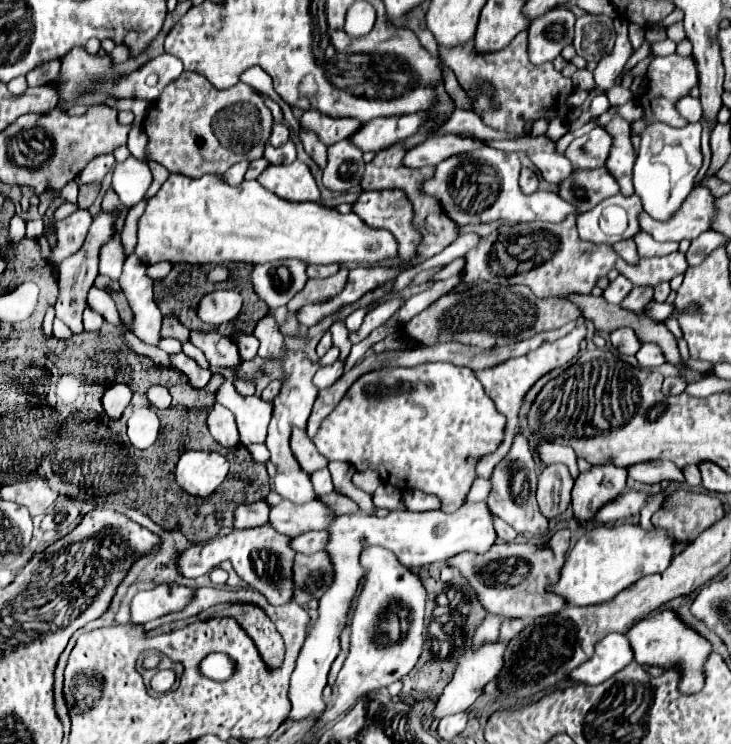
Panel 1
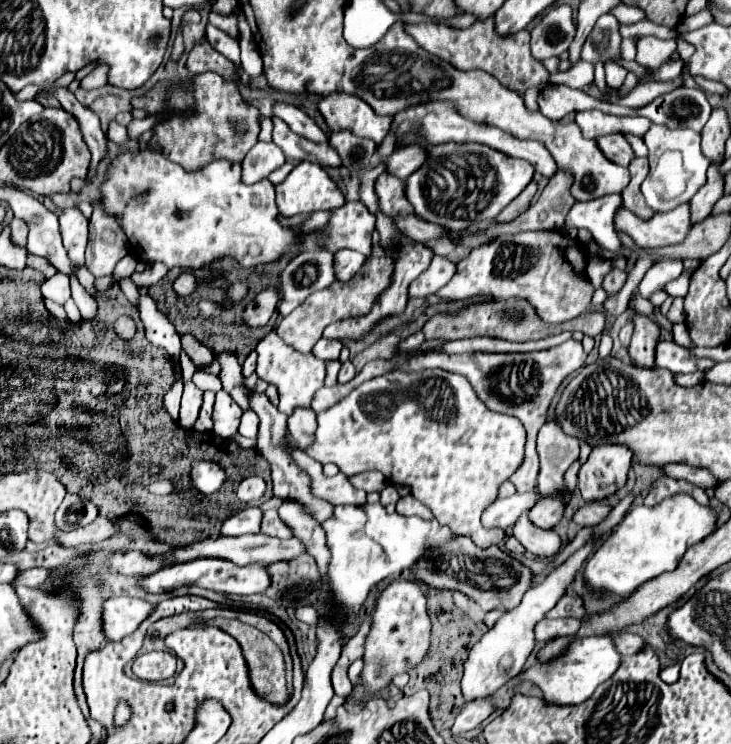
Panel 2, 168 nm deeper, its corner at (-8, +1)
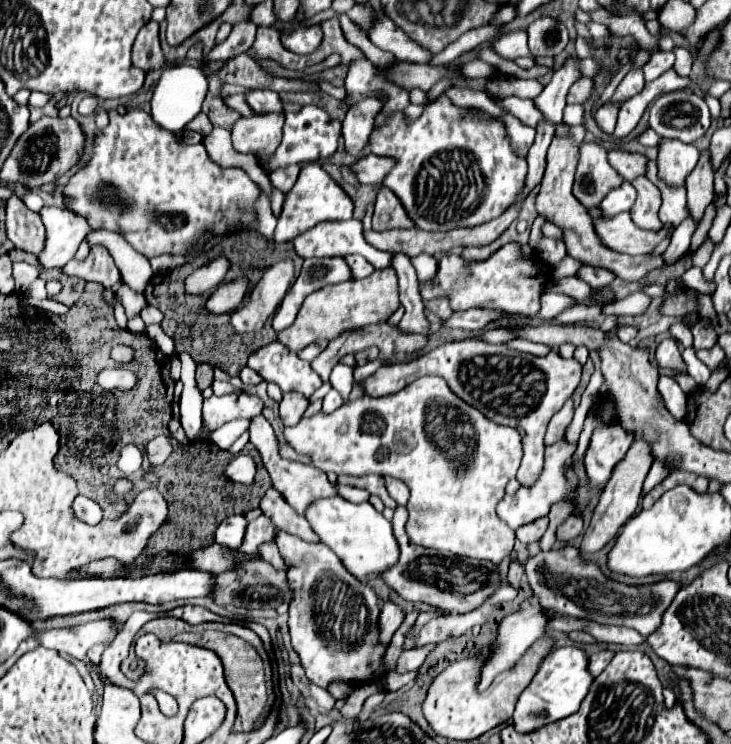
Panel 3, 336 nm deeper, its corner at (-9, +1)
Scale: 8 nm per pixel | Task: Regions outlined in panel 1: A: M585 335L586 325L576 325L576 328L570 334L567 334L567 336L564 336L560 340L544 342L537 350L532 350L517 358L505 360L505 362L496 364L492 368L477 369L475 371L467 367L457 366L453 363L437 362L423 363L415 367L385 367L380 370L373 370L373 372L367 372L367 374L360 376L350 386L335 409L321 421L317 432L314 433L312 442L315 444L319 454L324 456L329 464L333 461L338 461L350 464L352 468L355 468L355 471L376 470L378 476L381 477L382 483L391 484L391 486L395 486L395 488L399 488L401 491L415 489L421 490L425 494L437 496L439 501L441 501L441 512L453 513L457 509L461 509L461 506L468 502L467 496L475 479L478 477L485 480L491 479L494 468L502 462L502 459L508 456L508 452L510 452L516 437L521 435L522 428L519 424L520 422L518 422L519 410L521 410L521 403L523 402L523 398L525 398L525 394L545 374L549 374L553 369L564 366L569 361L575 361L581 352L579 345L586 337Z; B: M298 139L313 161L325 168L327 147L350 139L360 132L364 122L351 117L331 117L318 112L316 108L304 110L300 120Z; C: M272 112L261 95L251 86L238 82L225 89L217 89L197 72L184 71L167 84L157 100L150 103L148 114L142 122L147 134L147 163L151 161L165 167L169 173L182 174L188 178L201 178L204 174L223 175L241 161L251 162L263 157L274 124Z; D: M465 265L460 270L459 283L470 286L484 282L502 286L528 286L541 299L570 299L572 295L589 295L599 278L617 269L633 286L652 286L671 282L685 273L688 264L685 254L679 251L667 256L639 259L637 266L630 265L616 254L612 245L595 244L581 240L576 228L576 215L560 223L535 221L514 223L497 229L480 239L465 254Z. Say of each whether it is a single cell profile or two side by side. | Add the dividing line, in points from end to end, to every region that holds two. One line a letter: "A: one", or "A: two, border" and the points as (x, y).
A: two, border (474, 371), (473, 375), (495, 408), (505, 417), (503, 441), (476, 465), (478, 476)
B: two, border (301, 127), (311, 130), (327, 146)
C: one
D: one

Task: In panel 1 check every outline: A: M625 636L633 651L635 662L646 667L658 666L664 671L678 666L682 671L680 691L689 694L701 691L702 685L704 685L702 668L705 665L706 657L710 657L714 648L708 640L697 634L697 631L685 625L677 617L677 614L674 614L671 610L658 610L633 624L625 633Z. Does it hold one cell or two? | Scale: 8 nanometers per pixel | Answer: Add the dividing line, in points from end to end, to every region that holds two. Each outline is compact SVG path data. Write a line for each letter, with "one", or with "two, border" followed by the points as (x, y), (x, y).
A: one

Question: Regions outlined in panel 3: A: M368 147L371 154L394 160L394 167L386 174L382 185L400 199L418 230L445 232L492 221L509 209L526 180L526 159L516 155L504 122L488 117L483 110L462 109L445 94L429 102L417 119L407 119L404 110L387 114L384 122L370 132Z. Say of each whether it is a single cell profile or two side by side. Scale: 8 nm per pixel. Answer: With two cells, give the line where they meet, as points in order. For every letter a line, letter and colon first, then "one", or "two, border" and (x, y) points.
A: one

